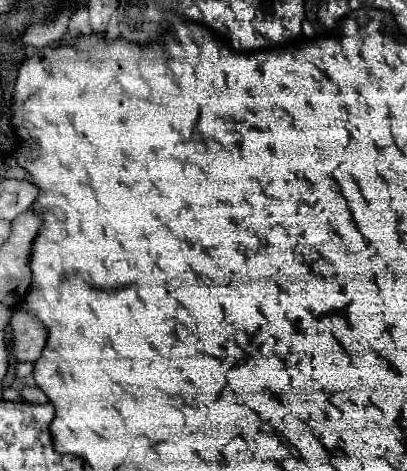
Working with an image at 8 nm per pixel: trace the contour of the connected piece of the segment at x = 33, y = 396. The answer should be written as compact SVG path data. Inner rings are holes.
M24 388L22 396L24 396L24 400L28 400L32 404L46 404L48 402L48 396L38 388Z

